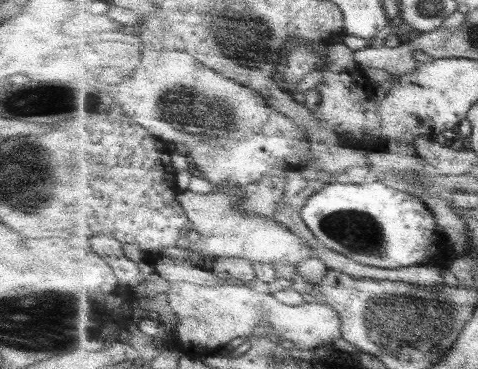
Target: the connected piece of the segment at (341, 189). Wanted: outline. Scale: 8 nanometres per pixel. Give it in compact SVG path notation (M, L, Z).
M370 178L364 185L331 182L328 188L325 186L319 190L301 208L300 213L306 224L328 248L367 266L396 269L423 265L432 260L445 265L446 257L451 254L450 246L440 234L435 212L427 202L383 180L374 182L374 178Z

